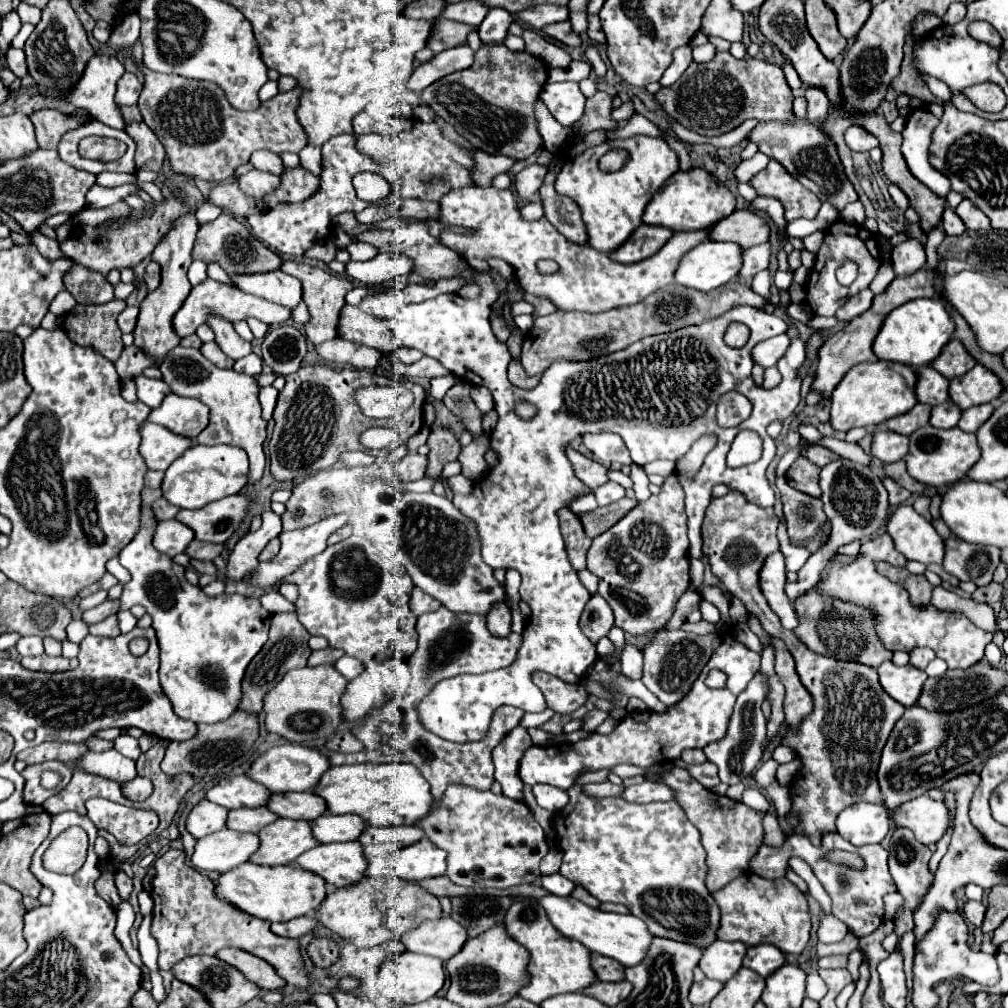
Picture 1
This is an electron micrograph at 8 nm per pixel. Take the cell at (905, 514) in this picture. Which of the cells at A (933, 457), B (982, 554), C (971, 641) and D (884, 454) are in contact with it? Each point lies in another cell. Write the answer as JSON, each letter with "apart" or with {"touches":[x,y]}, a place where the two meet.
{"A":"apart","B":{"touches":[942,540]},"C":{"touches":[895,545]},"D":"apart"}

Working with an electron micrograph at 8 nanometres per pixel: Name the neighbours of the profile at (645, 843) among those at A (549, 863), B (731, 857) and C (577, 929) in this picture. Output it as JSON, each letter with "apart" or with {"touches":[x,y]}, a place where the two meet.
{"A":{"touches":[561,858]},"B":{"touches":[700,841]},"C":{"touches":[642,921]}}

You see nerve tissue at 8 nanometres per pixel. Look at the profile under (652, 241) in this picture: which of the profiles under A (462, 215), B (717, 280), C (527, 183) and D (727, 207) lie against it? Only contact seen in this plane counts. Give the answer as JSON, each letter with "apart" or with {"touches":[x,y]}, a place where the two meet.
{"A":{"touches":[641,259]},"B":"apart","C":"apart","D":{"touches":[660,225]}}

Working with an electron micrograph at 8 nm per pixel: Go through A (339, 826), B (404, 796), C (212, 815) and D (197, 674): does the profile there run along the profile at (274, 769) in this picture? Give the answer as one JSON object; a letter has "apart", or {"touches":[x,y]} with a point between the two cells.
{"A":"apart","B":{"touches":[322,776]},"C":"apart","D":"apart"}

